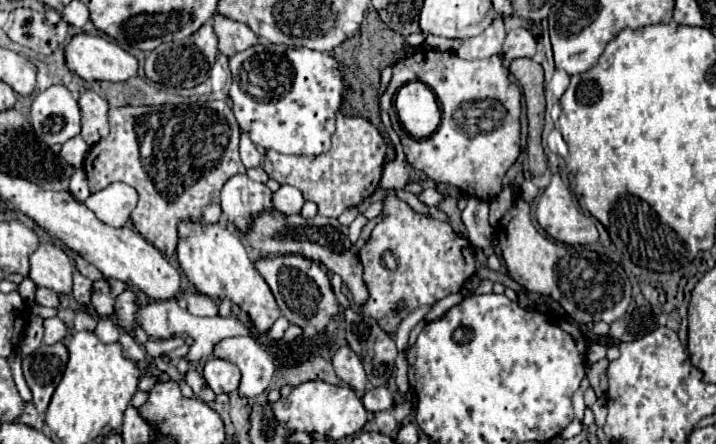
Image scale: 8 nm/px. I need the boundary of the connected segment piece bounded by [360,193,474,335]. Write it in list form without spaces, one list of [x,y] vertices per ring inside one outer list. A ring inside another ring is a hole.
[[[388,193],[382,199],[382,221],[374,227],[370,239],[362,247],[364,281],[372,291],[362,313],[374,317],[380,327],[392,335],[400,321],[420,305],[432,305],[450,293],[458,293],[464,281],[474,273],[474,253],[464,237],[456,235],[446,221],[416,213],[406,201]],[[404,299],[408,311],[392,315],[392,303]]]

